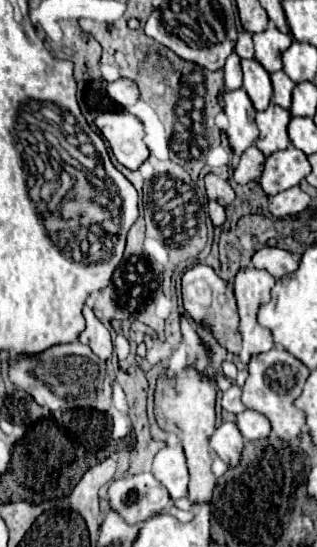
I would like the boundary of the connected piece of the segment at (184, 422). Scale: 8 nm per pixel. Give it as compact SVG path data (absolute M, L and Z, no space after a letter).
M186 369L174 383L160 381L156 387L156 405L154 409L158 411L158 421L174 429L174 433L180 437L188 461L188 471L190 471L190 485L188 485L188 499L192 503L208 503L212 497L212 489L216 485L216 477L212 473L212 461L214 461L214 451L210 449L208 441L210 435L214 433L216 427L216 391L214 383L204 381L194 369Z

